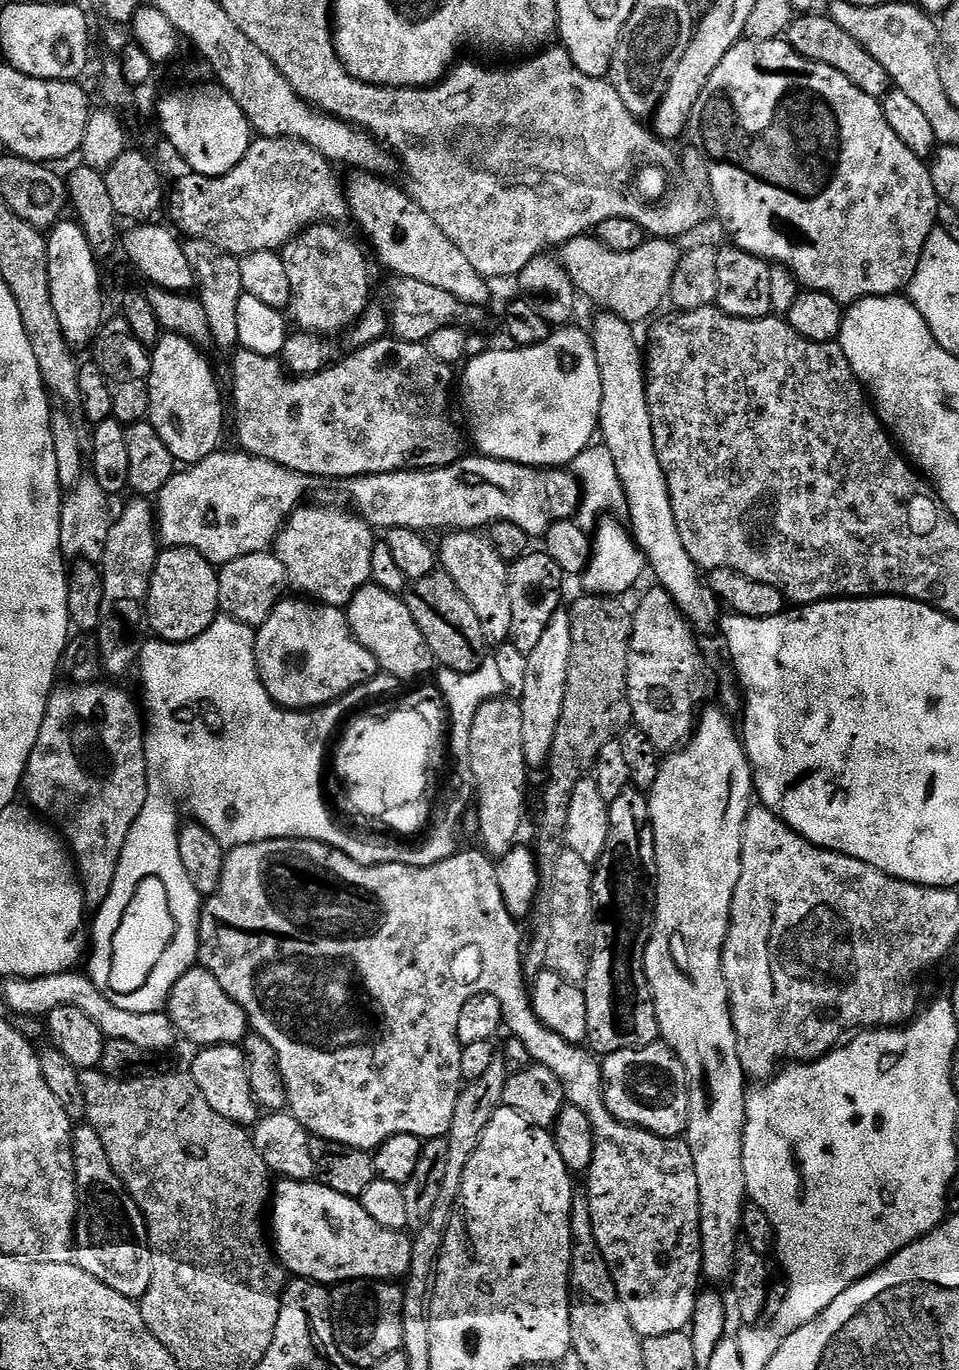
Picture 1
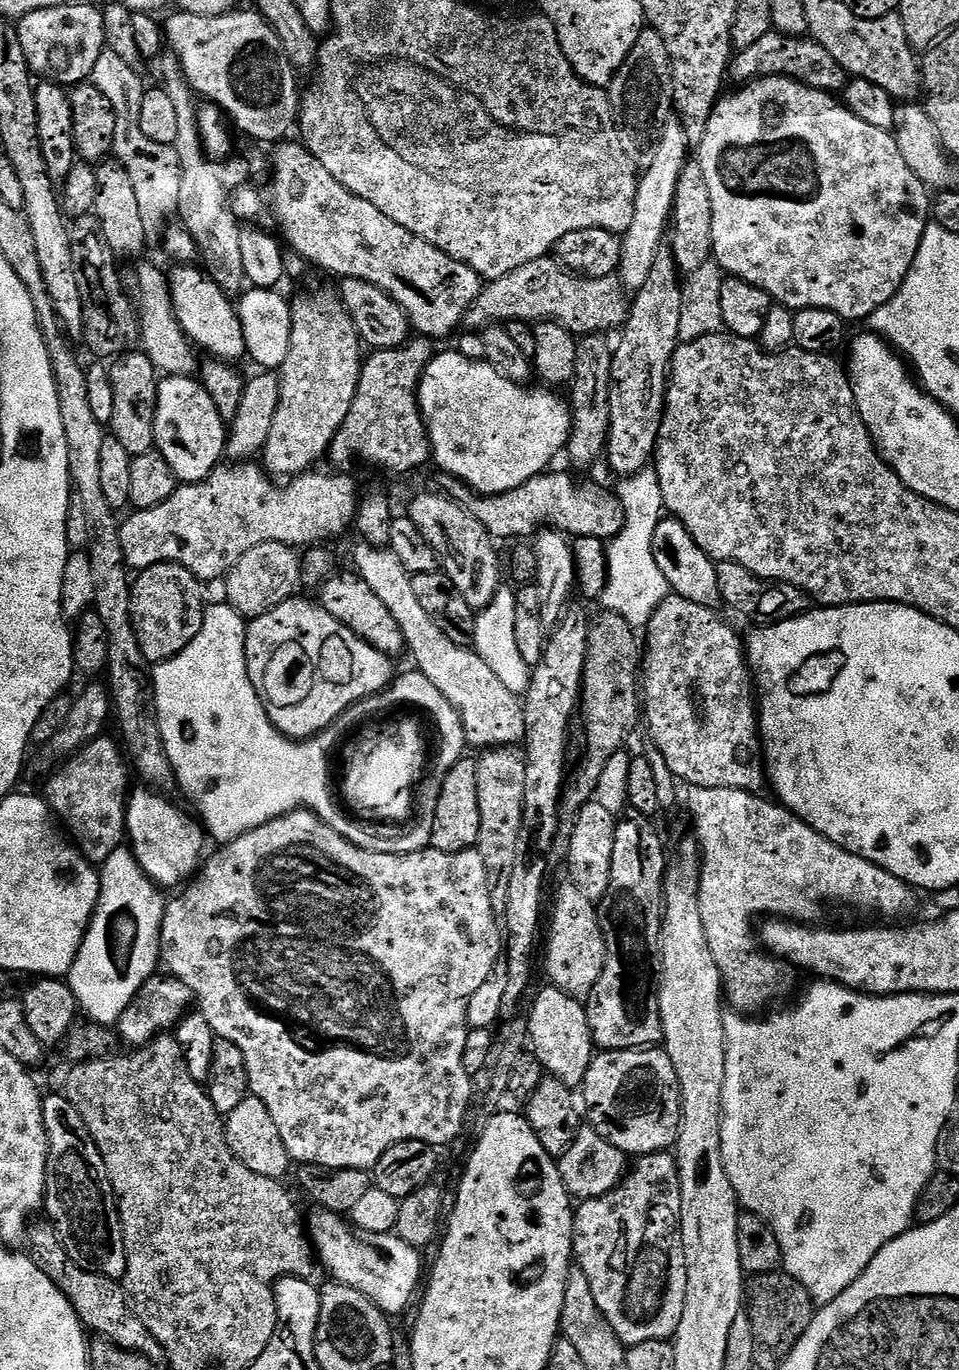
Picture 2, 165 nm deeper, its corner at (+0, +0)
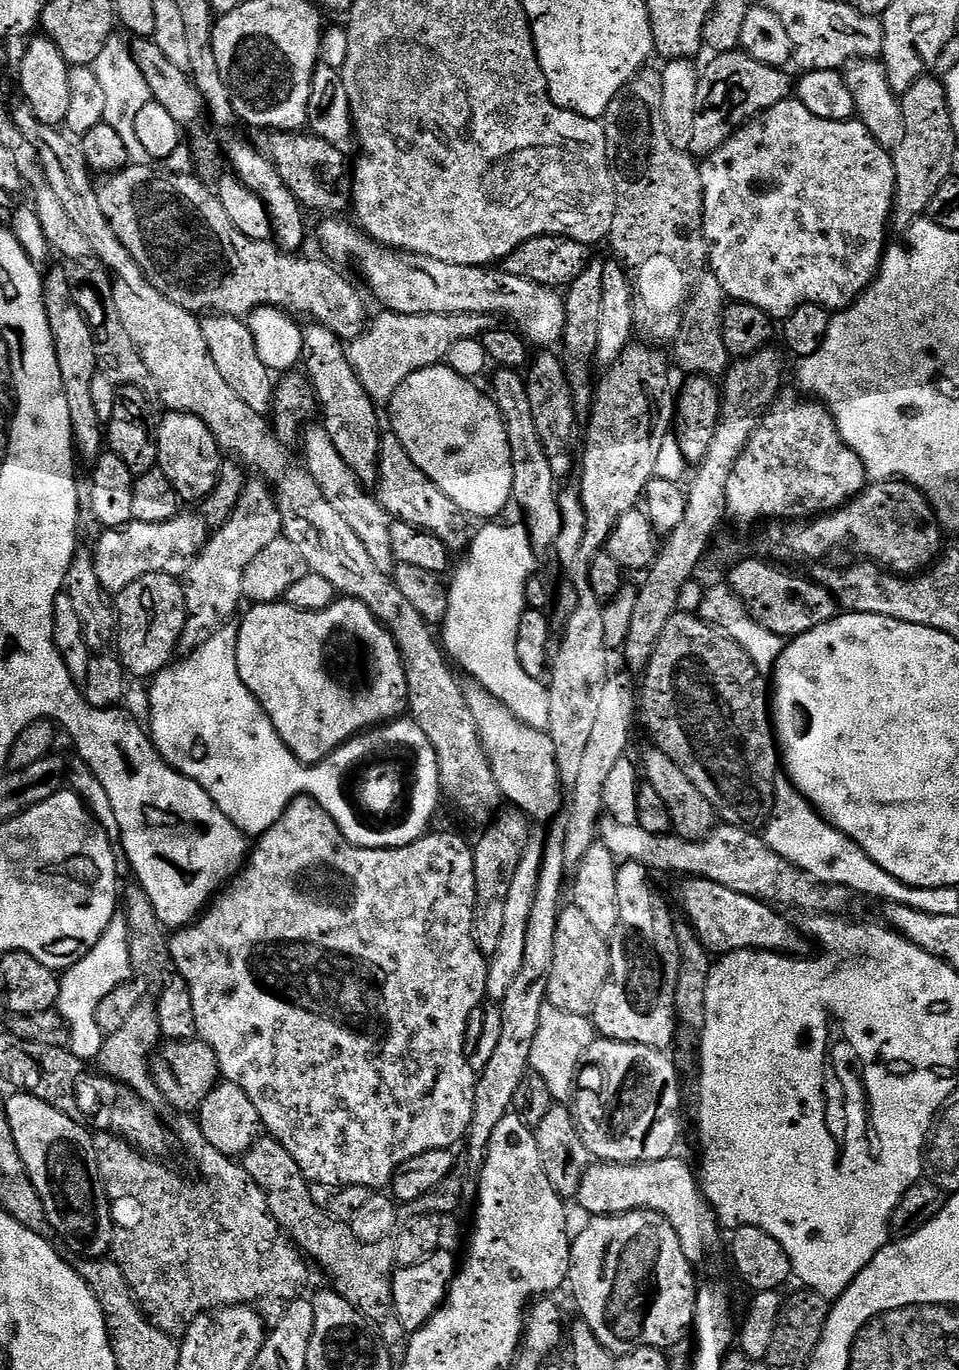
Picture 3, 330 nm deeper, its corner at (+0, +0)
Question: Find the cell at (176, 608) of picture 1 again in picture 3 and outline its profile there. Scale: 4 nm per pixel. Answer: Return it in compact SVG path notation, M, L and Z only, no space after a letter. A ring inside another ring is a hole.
M159 572L158 574L146 574L142 578L138 578L138 582L130 582L123 588L120 592L115 593L114 596L114 611L116 615L117 630L115 632L114 644L117 648L120 647L120 652L118 651L118 659L120 663L124 666L129 673L132 672L136 676L148 676L147 678L155 677L156 673L163 672L165 668L169 667L173 663L172 655L178 652L180 648L180 637L184 635L184 625L188 623L188 611L186 610L186 602L184 601L184 584L181 583L177 577L168 576L165 572Z

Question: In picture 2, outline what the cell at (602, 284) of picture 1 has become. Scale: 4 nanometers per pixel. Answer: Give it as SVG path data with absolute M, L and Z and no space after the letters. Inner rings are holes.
M545 258L542 260L531 260L526 262L526 266L518 266L518 270L510 270L510 274L502 274L502 278L487 281L481 287L476 301L468 308L462 324L465 329L480 330L489 322L509 322L512 320L551 322L561 324L567 332L572 333L577 338L581 338L592 333L607 333L607 328L619 329L624 321L628 319L629 307L629 301L622 291L619 279L608 276L597 280L587 280L584 276L572 275L568 269L556 263L555 259Z

